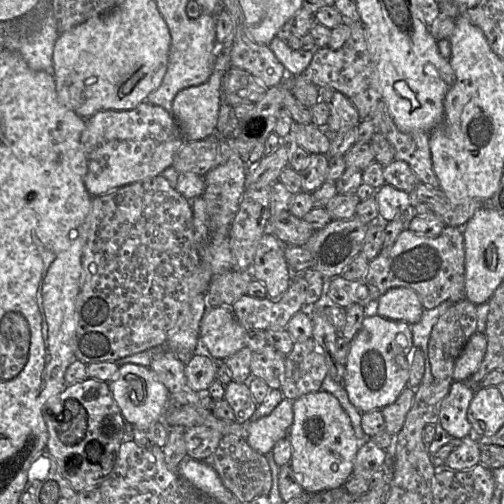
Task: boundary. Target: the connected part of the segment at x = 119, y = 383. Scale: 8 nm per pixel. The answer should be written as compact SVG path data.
M136 364L120 366L117 376L109 382L109 388L124 419L136 428L147 430L150 425L162 421L166 415L169 391L149 367Z

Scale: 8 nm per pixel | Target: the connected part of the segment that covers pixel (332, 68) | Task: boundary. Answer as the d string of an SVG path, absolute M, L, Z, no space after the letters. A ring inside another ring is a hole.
M343 17L343 23L351 30L350 37L345 44L338 50L330 47L316 48L309 66L301 75L308 78L318 88L331 88L345 95L356 107L360 118L367 119L382 100L379 80L370 59L362 22Z

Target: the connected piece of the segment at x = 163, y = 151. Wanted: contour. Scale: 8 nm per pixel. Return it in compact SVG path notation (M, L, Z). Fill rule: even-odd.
M148 101L140 103L132 110L105 110L96 112L86 119L81 143L87 159L88 171L84 178L87 191L100 196L120 187L161 175L172 166L177 152L185 143L182 131L172 114Z

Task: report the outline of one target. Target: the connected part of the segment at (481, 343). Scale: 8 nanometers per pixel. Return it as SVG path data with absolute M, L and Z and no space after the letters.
M475 332L468 340L461 354L457 358L454 370L454 381L467 381L478 370L487 349L485 333Z

